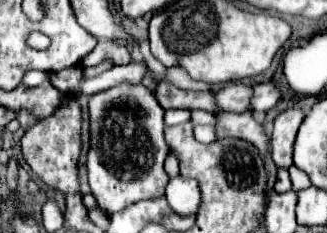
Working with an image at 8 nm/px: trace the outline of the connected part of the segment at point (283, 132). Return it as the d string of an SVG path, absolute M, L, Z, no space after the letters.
M291 107L277 115L271 135L271 157L277 163L277 167L289 169L293 165L293 143L303 119L305 115L301 107Z

